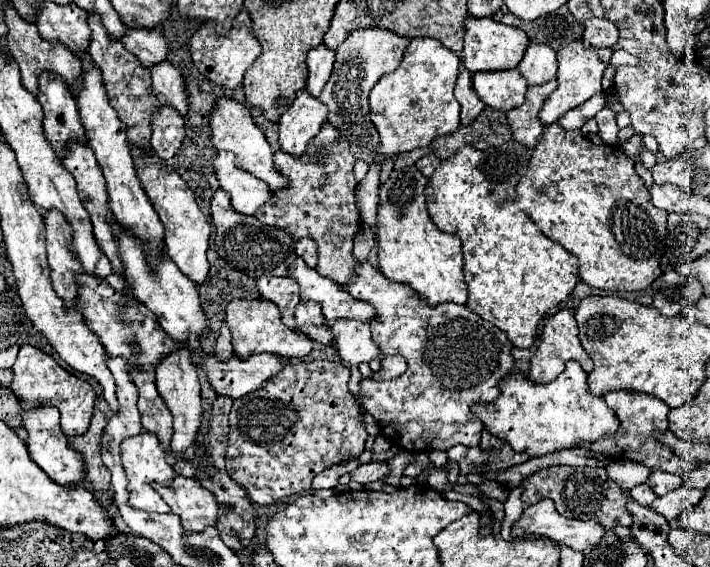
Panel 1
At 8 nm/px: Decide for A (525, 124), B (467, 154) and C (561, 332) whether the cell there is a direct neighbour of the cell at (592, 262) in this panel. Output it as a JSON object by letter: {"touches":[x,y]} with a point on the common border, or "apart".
{"A":{"touches":[540,138]},"B":{"touches":[533,220]},"C":"apart"}

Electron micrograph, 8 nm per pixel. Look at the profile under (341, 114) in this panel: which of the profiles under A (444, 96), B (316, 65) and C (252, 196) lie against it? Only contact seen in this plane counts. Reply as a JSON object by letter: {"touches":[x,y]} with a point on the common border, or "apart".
{"A":{"touches":[369,103]},"B":{"touches":[329,75]},"C":"apart"}

